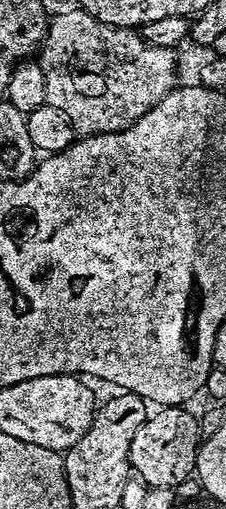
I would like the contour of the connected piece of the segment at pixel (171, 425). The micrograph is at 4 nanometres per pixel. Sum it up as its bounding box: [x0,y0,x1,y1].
[135,403,205,485]

